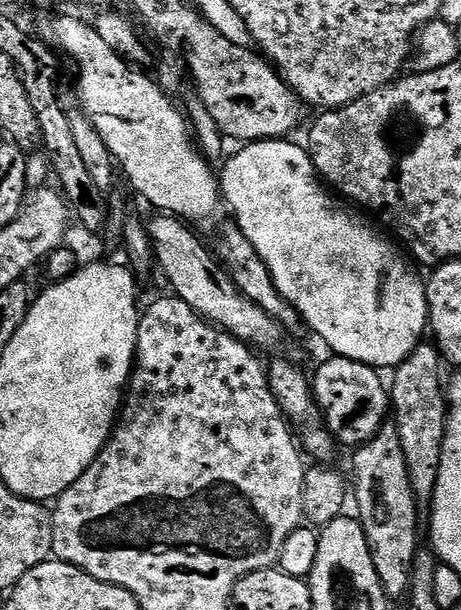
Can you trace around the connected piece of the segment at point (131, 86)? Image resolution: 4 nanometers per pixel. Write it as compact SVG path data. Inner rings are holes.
M59 16L51 24L49 40L60 53L68 52L72 62L79 67L79 81L75 84L75 92L79 95L80 106L83 107L80 108L82 115L95 127L97 134L105 138L105 146L109 146L116 165L121 169L122 175L123 172L127 175L136 194L144 196L153 207L159 208L155 210L160 213L170 214L192 225L213 219L219 212L219 204L221 208L220 177L197 147L184 113L179 113L171 105L172 97L152 77L150 80L143 70L136 70L122 56L109 50L101 34L97 34L95 27L88 21L86 24L75 16Z

